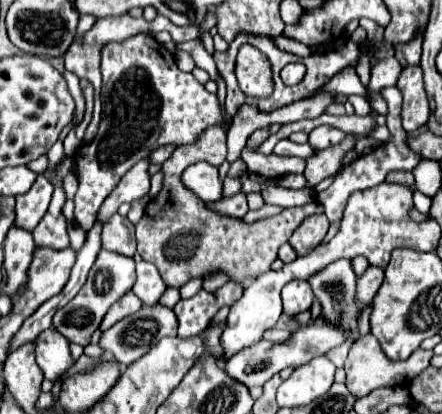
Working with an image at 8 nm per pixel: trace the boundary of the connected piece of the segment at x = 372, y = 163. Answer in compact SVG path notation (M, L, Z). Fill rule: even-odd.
M390 86L390 88L384 88L380 94L382 94L382 98L388 102L388 130L390 130L390 134L392 134L392 140L390 140L386 146L372 150L370 154L356 158L348 168L344 168L344 170L336 176L336 180L334 180L324 192L316 194L316 198L320 196L318 202L324 206L326 216L328 216L330 222L338 222L338 220L340 220L342 210L344 210L344 206L346 206L346 200L348 200L348 196L350 196L352 192L356 192L356 190L366 190L366 188L372 188L372 186L384 182L384 178L386 178L386 174L388 174L390 170L412 170L412 168L418 164L418 160L422 158L422 156L418 156L416 152L412 152L412 150L406 146L406 132L404 132L404 128L402 128L402 124L400 124L400 106L402 106L402 92L400 92L400 88L398 88L398 86Z

